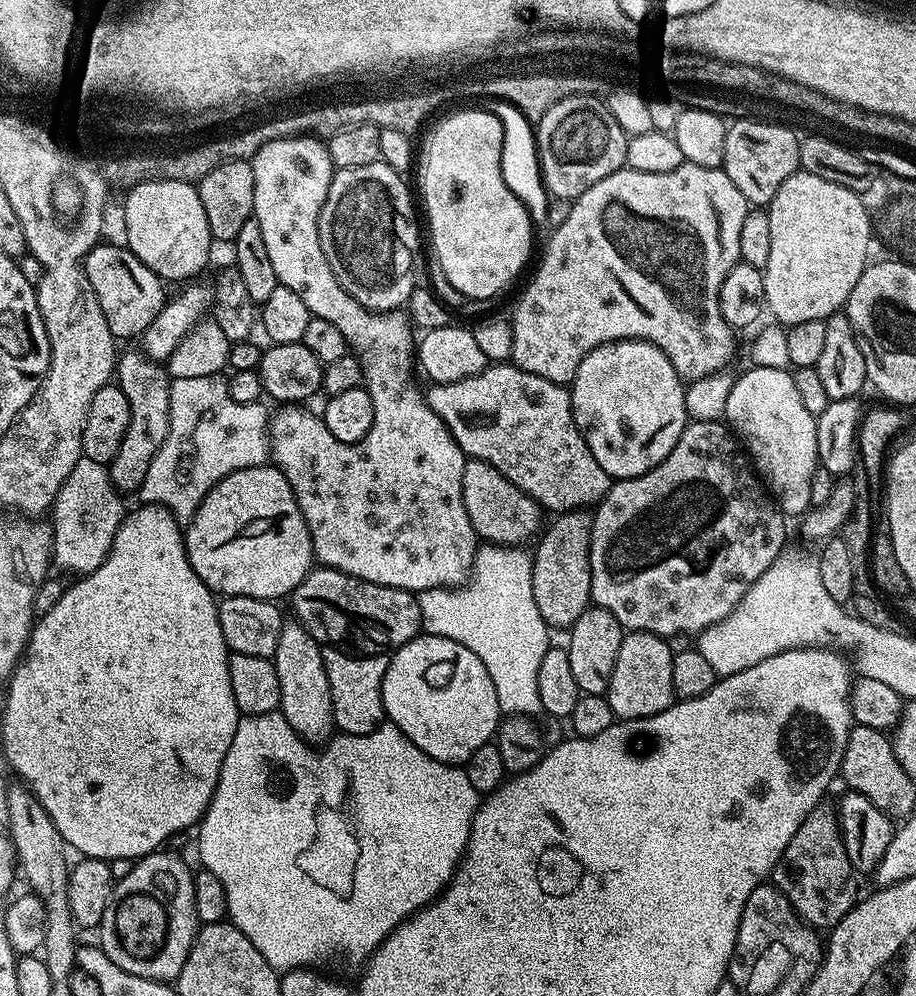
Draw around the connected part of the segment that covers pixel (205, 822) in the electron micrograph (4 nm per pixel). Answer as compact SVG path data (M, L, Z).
M279 710L241 718L238 730L234 730L234 742L230 742L230 750L226 750L218 786L214 790L210 806L198 825L200 860L204 863L201 865L212 872L226 890L227 919L238 930L242 930L242 934L246 934L246 938L254 942L258 954L262 954L262 958L266 958L266 962L270 962L270 966L281 973L308 970L313 966L320 966L316 964L334 959L335 956L348 955L360 960L359 962L367 961L401 921L419 911L444 890L461 863L464 849L468 847L474 811L474 793L470 778L466 774L440 776L440 772L442 765L430 758L430 754L418 750L418 746L414 746L414 742L410 742L410 738L406 738L406 734L402 734L402 730L398 730L391 722L381 723L370 734L333 735L317 750L293 730Z

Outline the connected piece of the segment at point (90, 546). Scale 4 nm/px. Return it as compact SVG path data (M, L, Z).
M81 455L78 462L74 464L74 469L70 470L70 474L67 475L66 482L59 488L52 507L52 514L54 514L54 518L52 517L53 561L55 565L80 572L76 574L87 574L97 569L112 548L113 538L126 514L126 508L123 508L121 500L123 500L121 495L113 487L108 476L107 467Z

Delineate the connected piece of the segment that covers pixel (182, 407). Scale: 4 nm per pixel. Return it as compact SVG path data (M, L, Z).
M223 375L176 378L169 383L170 430L154 454L138 496L143 503L168 508L177 520L187 522L206 494L222 478L243 468L259 468L269 459L267 413L263 403L234 402Z

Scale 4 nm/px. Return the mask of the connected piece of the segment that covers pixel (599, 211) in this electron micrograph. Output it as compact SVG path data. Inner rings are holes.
M685 163L678 166L678 170L670 170L666 174L642 174L642 170L634 170L627 166L610 173L602 182L594 182L590 190L572 201L572 209L566 217L566 222L558 226L551 233L548 245L544 248L544 257L532 276L532 281L524 288L524 293L516 300L516 309L510 312L512 323L512 355L511 363L521 368L523 372L538 374L538 378L546 378L555 384L571 385L576 376L578 366L590 350L594 350L603 344L613 344L616 340L644 340L647 344L658 346L666 358L674 366L674 370L685 382L704 380L708 376L725 371L736 352L736 336L734 328L728 324L720 305L720 291L726 274L740 260L738 250L738 237L742 230L742 218L750 210L748 199L730 182L730 178L724 173L723 167L707 168L697 164Z

